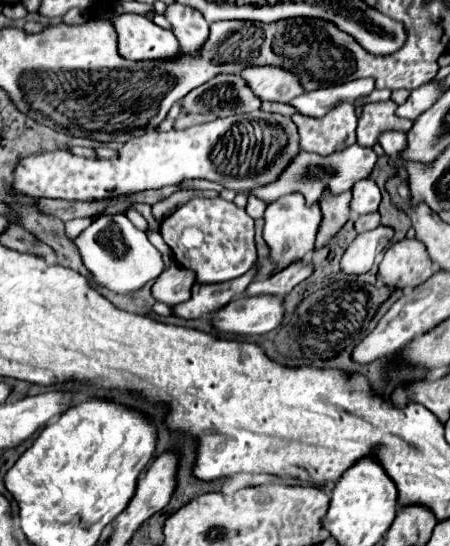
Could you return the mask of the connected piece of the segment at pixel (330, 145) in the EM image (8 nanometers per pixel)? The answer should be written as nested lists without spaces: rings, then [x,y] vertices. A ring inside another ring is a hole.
[[[339,104],[323,118],[311,118],[303,114],[293,114],[291,120],[299,128],[301,150],[329,156],[333,152],[345,150],[355,144],[357,114],[353,104]]]

